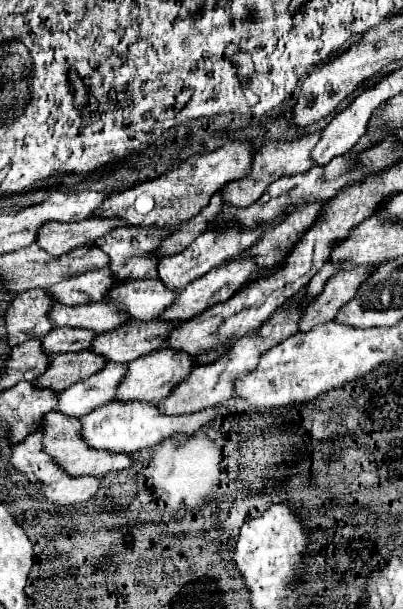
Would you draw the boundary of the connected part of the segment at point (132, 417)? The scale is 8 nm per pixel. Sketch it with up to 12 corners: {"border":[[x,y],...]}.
{"border":[[112,401],[82,417],[90,447],[136,453],[196,433],[222,405],[162,415],[152,403]]}

